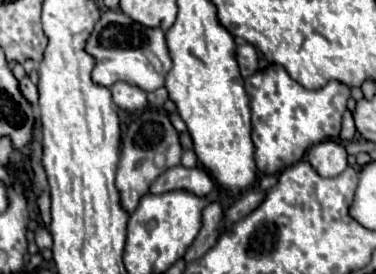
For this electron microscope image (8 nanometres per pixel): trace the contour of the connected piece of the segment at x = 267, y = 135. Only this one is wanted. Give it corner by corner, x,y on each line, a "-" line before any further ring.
272,64
246,78
246,92
252,108
252,140
256,146
256,166
260,174
278,174
290,164
302,160
306,150
326,140
338,140
342,116
350,98
350,88
328,82
320,90
306,90
292,80
288,72

